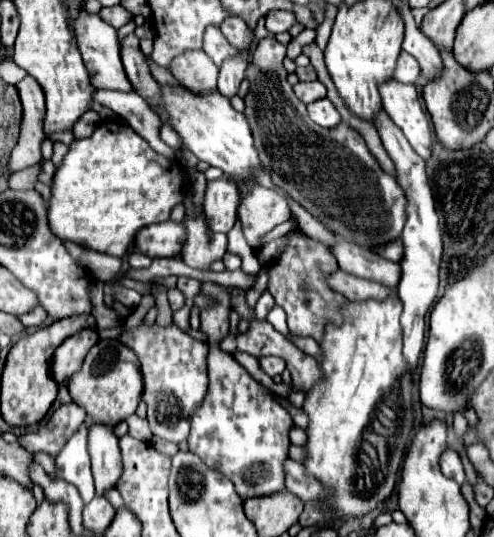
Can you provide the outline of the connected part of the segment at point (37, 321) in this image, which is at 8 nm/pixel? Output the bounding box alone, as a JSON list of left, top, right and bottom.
[19,305,47,327]

